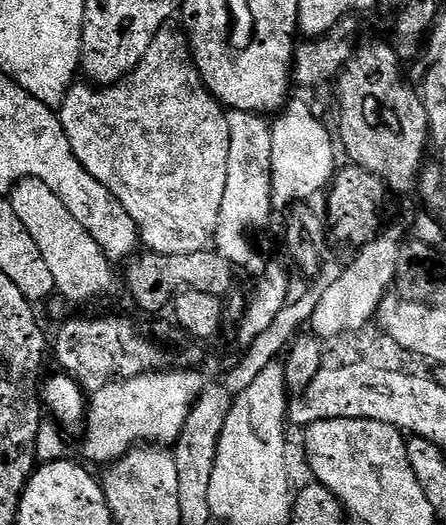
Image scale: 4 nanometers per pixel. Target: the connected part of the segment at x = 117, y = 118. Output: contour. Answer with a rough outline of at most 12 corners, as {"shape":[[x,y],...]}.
{"shape":[[182,28],[112,85],[65,140],[164,255],[210,246],[223,111]]}

